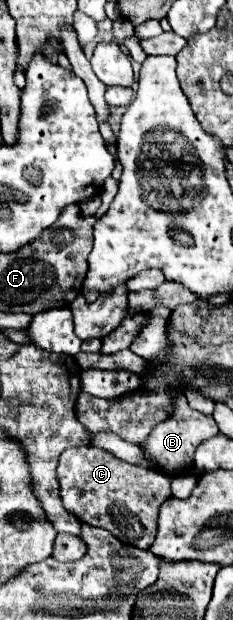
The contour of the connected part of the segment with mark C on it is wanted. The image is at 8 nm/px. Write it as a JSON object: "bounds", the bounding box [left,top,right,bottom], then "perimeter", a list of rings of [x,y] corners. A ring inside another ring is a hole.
{"bounds":[57,444,173,550],"perimeter":[[[85,444],[85,446],[69,448],[59,456],[57,478],[61,484],[61,500],[63,500],[63,506],[67,512],[77,516],[81,522],[109,530],[123,544],[133,544],[137,548],[149,550],[149,546],[153,544],[155,534],[157,534],[159,506],[163,504],[165,498],[171,496],[171,488],[169,488],[169,484],[173,480],[171,476],[161,476],[159,472],[151,472],[151,470],[135,470],[133,464],[119,460],[111,452],[107,452],[95,444]]]}

